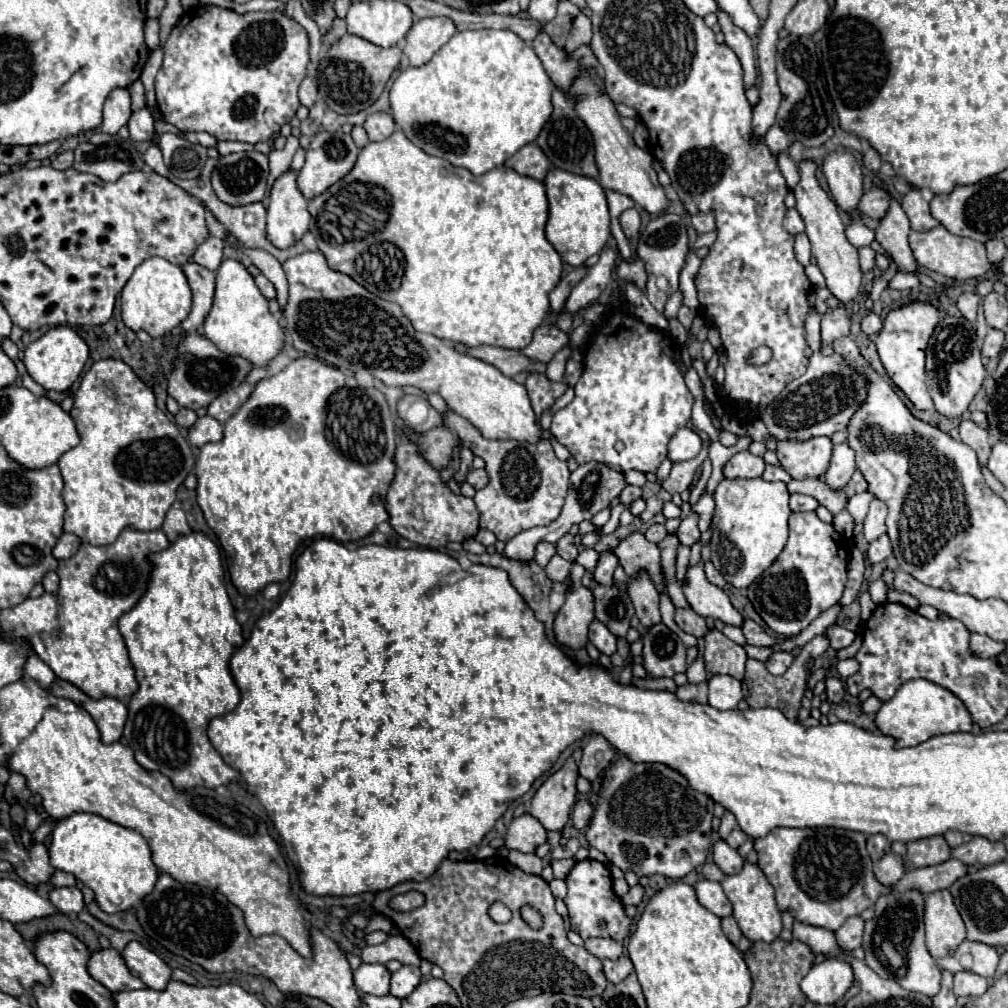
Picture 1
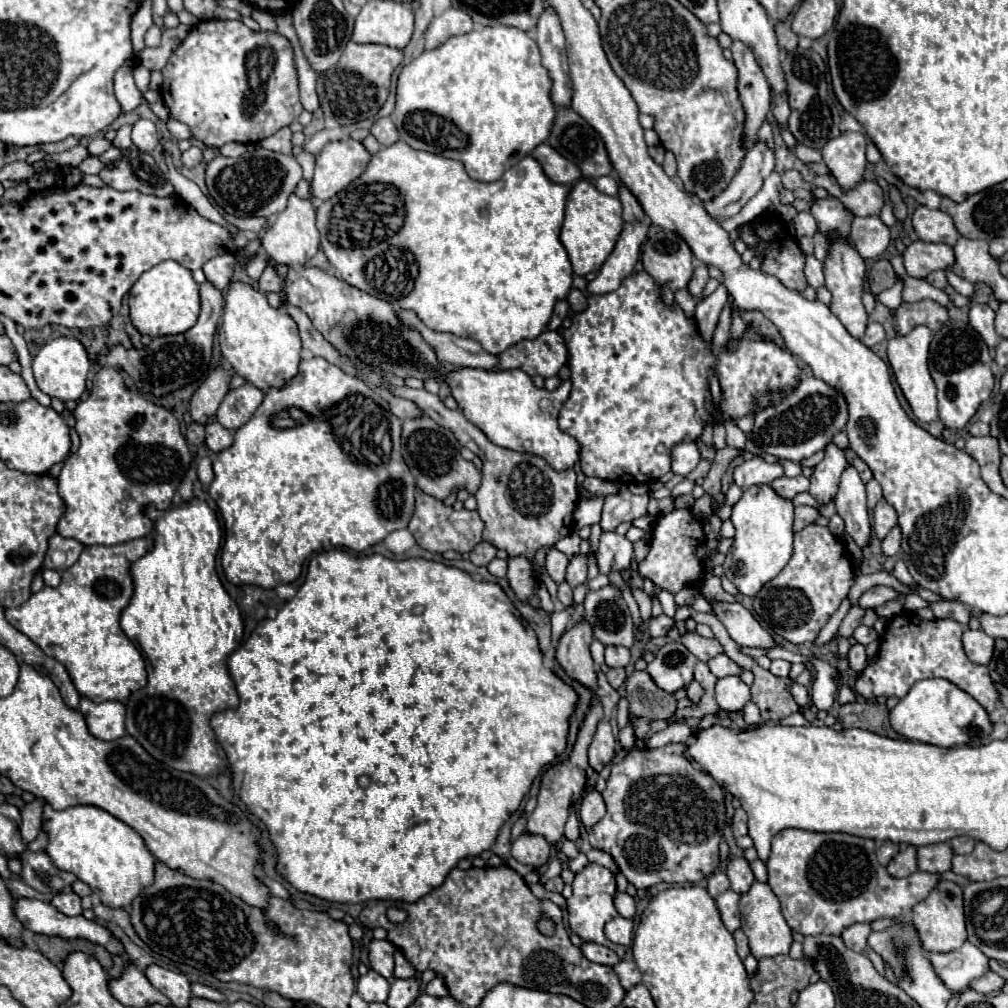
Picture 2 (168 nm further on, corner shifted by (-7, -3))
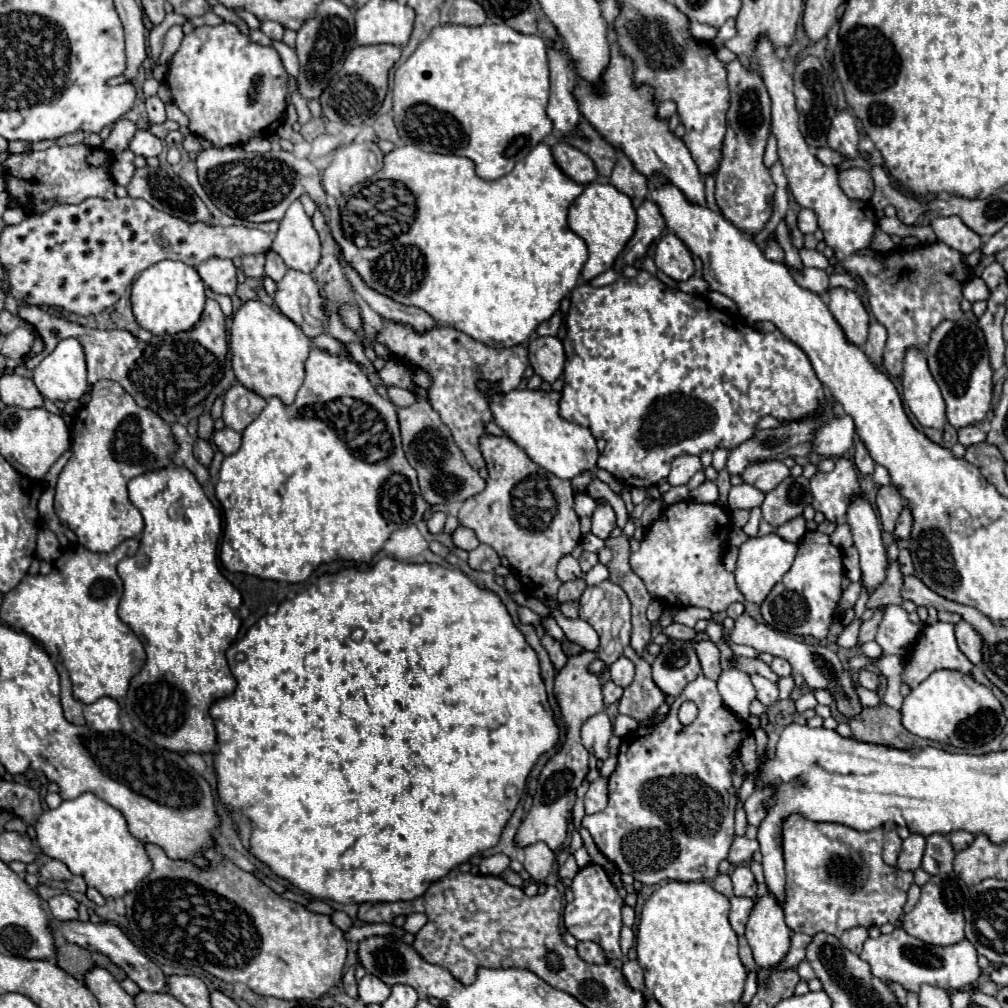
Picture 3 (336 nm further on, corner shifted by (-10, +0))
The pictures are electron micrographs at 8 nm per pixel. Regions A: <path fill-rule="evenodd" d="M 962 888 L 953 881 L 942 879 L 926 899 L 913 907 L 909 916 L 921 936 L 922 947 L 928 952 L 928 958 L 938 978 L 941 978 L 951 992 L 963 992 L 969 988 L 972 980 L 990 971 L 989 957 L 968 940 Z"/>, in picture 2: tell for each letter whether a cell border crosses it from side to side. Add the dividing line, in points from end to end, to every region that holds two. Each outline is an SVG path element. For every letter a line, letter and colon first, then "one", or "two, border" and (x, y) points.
A: two, border (967, 940), (955, 950), (928, 953)

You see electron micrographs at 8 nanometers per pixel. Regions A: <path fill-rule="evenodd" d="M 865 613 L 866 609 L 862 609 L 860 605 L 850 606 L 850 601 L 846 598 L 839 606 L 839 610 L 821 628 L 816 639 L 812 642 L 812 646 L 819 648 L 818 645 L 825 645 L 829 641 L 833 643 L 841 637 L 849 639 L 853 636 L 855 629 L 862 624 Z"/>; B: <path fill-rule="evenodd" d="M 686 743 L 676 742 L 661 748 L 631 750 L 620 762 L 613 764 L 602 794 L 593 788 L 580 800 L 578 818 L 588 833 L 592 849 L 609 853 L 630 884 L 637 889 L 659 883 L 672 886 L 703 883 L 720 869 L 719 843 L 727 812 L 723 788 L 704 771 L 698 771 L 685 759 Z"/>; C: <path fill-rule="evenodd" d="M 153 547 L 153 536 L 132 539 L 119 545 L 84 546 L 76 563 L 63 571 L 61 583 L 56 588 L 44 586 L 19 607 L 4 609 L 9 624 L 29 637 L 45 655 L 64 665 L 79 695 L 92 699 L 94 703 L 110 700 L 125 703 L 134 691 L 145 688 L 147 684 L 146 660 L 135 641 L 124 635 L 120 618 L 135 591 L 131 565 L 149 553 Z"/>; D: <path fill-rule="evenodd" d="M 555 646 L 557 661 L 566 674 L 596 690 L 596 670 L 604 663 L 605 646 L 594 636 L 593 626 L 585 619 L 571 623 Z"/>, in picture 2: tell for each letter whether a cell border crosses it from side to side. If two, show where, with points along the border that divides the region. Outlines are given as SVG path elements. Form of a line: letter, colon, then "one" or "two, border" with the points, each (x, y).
A: two, border (851, 606), (834, 632), (833, 640)
B: two, border (602, 794), (605, 813), (587, 832)
C: one
D: two, border (595, 637), (589, 649), (594, 665), (597, 668)

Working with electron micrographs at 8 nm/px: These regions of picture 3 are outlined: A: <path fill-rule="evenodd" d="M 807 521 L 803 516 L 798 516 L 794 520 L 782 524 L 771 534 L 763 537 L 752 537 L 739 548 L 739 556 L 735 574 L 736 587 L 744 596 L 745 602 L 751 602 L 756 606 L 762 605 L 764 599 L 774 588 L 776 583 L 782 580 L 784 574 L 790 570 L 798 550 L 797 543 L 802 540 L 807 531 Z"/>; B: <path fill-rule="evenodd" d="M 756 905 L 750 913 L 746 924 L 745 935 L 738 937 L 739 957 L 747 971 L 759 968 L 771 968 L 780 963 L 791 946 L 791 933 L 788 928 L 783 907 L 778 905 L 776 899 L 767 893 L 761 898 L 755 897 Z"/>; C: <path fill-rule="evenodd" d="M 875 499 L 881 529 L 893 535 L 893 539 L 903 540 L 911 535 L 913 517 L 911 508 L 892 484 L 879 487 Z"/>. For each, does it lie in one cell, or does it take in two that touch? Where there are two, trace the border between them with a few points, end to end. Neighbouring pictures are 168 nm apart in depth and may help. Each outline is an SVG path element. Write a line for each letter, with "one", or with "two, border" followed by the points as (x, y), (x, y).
A: two, border (774, 532), (782, 538), (796, 543)
B: two, border (745, 935), (744, 937), (757, 966)
C: two, border (905, 503), (896, 520), (893, 534)

